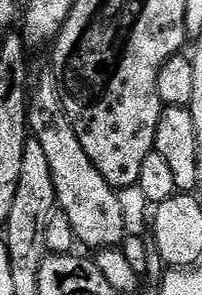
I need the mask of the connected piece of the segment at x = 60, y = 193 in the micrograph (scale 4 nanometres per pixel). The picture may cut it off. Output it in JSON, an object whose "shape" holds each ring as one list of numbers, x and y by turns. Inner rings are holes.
{"shape":[[47,70,36,84,34,81,30,89,27,127,30,135,45,150,49,161,49,174,53,174,55,203,58,211,64,212,69,218,69,226,76,241,91,248,90,250,119,248,127,236,125,221,121,215,119,193,109,186,109,182,105,182,105,178,101,178,97,166,93,166,89,154,85,154,81,147,81,142,77,139,77,130,73,130,73,122,69,122,65,114,54,71]]}

